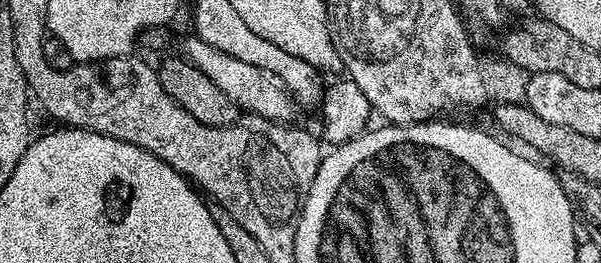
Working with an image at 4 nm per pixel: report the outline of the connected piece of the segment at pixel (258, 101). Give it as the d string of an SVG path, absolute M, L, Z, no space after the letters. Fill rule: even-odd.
M195 34L189 36L182 49L184 59L198 66L198 70L202 70L202 74L206 74L206 78L210 78L210 82L214 82L214 86L222 90L222 94L227 94L240 107L241 113L281 122L293 119L291 116L294 101L286 90L282 78L278 78L278 74L270 70L262 70L250 62L242 62L242 58L222 54L222 50L210 46L210 42L206 42L201 36Z

